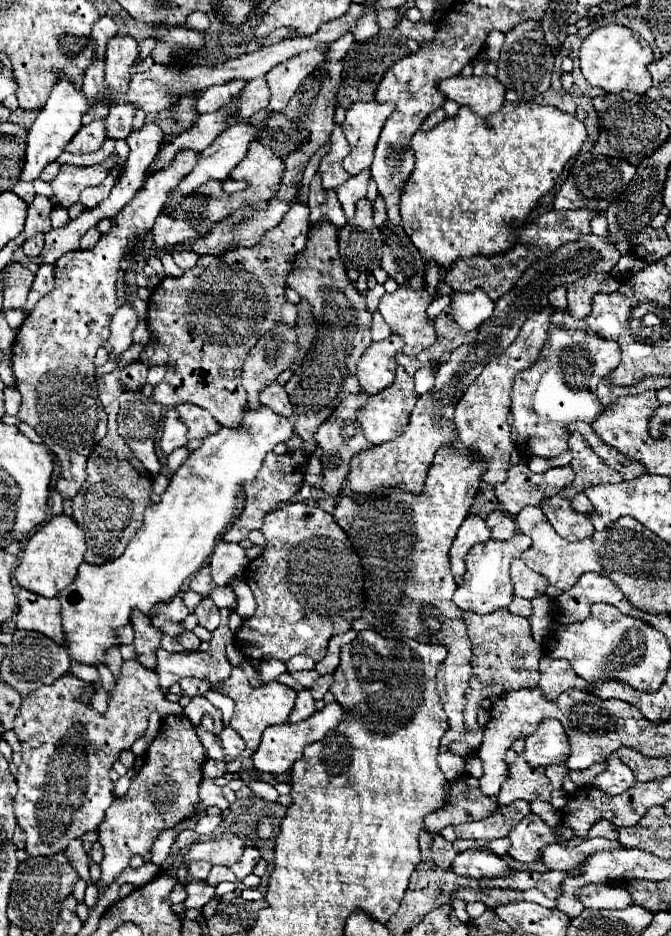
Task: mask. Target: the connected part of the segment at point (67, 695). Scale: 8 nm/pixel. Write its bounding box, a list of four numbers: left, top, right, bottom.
[14,660,182,856]

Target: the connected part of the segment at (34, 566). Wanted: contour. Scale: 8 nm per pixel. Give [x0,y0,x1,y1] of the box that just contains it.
[16,514,86,596]

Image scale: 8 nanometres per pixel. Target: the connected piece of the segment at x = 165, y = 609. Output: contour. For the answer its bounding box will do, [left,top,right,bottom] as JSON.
[152,592,188,638]

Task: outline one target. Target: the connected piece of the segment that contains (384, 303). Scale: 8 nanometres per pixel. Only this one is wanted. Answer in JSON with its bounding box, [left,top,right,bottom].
[378,262,440,356]

